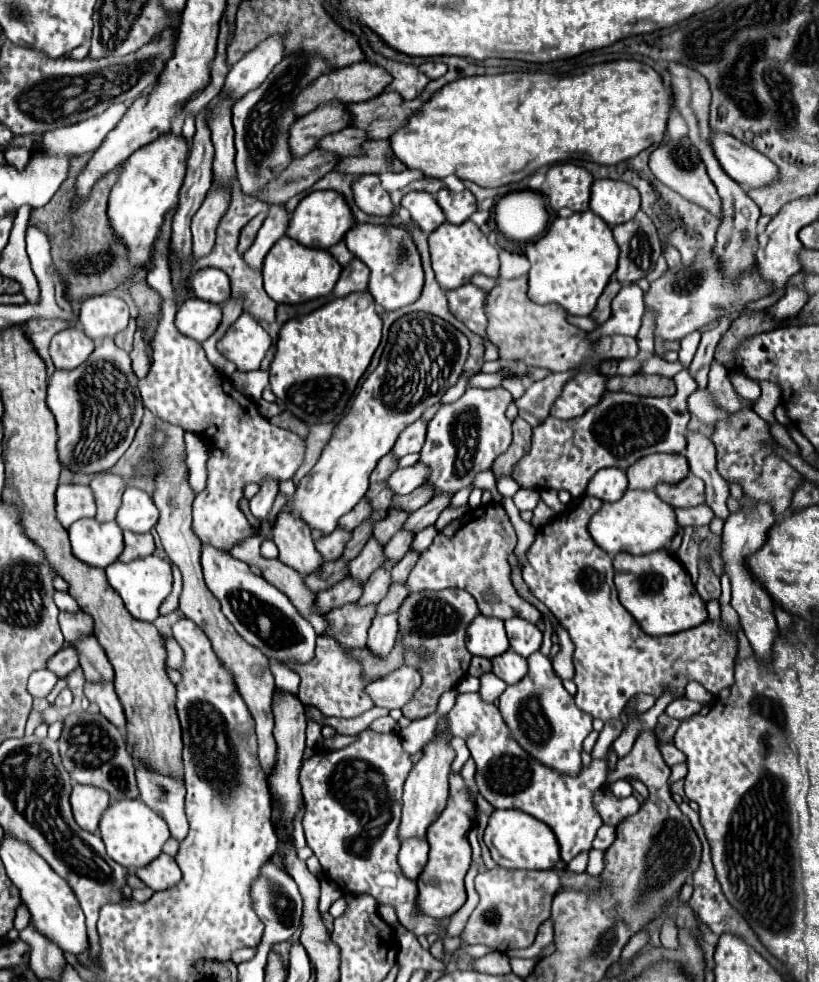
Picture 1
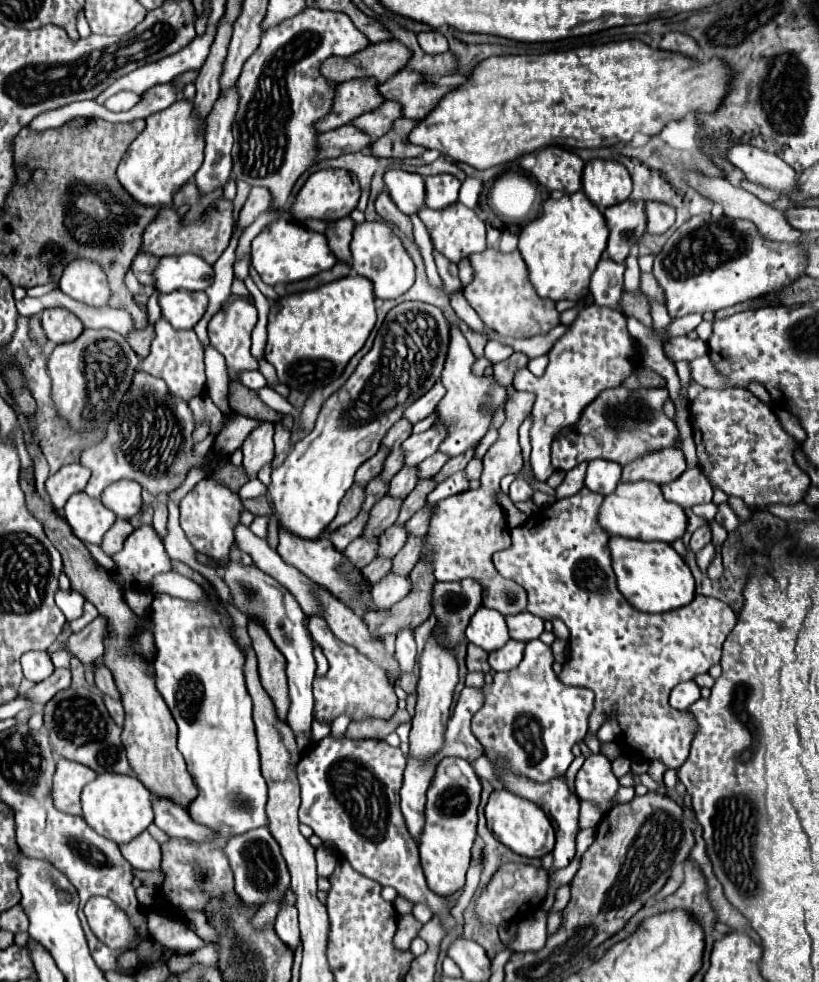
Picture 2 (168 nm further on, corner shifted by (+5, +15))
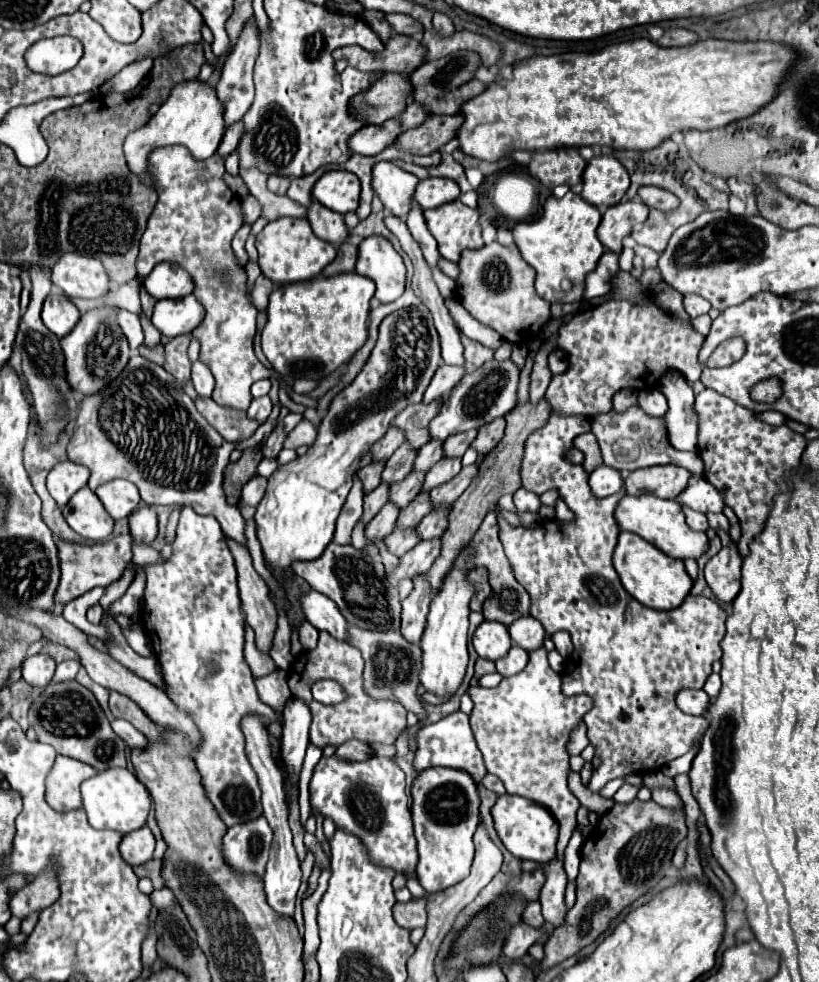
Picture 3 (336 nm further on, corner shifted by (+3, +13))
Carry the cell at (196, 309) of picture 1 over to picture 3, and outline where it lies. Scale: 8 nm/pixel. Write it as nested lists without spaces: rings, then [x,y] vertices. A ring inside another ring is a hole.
[[[186,295],[184,299],[164,299],[154,305],[152,323],[166,337],[178,337],[192,333],[196,325],[200,325],[204,317],[204,307],[200,307],[194,295]]]

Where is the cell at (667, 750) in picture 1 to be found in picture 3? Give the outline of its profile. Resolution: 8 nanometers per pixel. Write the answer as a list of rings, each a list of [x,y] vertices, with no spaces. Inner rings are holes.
[[[550,413],[544,427],[532,431],[524,443],[524,457],[520,465],[522,487],[532,493],[544,493],[556,489],[564,503],[574,511],[574,521],[546,521],[538,529],[524,529],[508,525],[504,517],[498,517],[500,541],[504,545],[506,557],[512,563],[516,579],[526,587],[532,607],[530,615],[536,617],[548,633],[568,631],[574,643],[572,655],[564,661],[562,671],[562,691],[564,695],[584,693],[592,697],[592,709],[584,715],[588,727],[590,745],[596,749],[594,757],[600,759],[600,767],[595,769],[588,789],[598,791],[610,779],[642,775],[648,771],[662,769],[672,759],[684,755],[696,739],[700,739],[708,727],[706,717],[686,715],[676,707],[676,695],[680,689],[702,689],[708,675],[712,673],[712,663],[722,657],[720,641],[726,633],[726,611],[712,599],[688,595],[684,603],[670,611],[656,611],[640,605],[640,617],[626,617],[628,605],[634,601],[622,587],[618,573],[612,567],[612,553],[620,527],[616,523],[614,511],[618,501],[626,493],[596,499],[588,485],[588,473],[582,465],[574,465],[566,459],[572,443],[578,435],[590,431],[590,419],[582,415],[560,415]]]

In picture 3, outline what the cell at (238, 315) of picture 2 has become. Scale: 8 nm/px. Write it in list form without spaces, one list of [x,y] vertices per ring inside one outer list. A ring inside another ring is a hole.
[[[172,145],[172,147],[156,147],[148,155],[148,175],[154,179],[154,189],[158,193],[158,203],[148,219],[146,231],[140,239],[140,255],[136,261],[136,269],[140,277],[146,277],[158,263],[168,261],[176,263],[182,269],[188,271],[188,275],[194,281],[194,291],[192,295],[202,303],[204,307],[204,319],[202,323],[192,331],[192,337],[200,341],[200,361],[208,365],[212,371],[216,385],[212,391],[212,399],[220,405],[232,407],[246,411],[248,403],[252,401],[250,387],[254,381],[268,379],[270,371],[258,361],[254,355],[252,339],[256,333],[256,307],[248,299],[248,277],[244,267],[238,265],[238,259],[230,247],[230,241],[234,233],[242,227],[244,215],[240,207],[240,197],[228,189],[224,183],[224,159],[214,153],[212,157],[198,161],[192,159],[190,151],[182,145]]]

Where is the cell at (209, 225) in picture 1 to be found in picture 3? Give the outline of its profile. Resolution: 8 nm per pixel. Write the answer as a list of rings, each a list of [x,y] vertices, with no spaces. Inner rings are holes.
[[[248,23],[244,25],[232,53],[226,57],[224,67],[222,67],[222,75],[216,83],[216,93],[218,99],[224,103],[224,119],[226,119],[226,127],[230,127],[232,123],[240,121],[246,111],[252,107],[254,101],[254,83],[252,83],[252,69],[254,69],[254,61],[260,53],[260,29],[256,23]]]

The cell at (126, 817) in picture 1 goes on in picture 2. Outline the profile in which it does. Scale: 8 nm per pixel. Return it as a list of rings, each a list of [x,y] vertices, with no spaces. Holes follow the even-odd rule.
[[[114,773],[98,775],[82,791],[82,811],[84,811],[82,817],[86,819],[86,823],[92,825],[96,833],[116,841],[118,845],[132,841],[142,831],[146,831],[150,823],[154,823],[150,791],[132,775],[114,775]]]

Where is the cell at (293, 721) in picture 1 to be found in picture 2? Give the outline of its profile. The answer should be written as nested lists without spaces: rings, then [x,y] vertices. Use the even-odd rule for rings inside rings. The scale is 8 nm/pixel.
[[[248,625],[248,635],[252,639],[252,647],[258,655],[258,673],[262,687],[270,695],[276,707],[276,715],[280,721],[286,723],[286,715],[290,709],[290,695],[288,695],[288,675],[286,675],[286,661],[274,649],[274,643],[258,629],[258,625]]]

